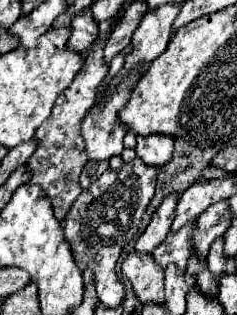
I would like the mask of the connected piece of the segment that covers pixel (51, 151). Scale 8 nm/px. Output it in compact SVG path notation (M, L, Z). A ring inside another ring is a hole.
M111 29L101 35L93 47L91 47L91 53L89 57L85 59L85 65L83 69L79 71L77 79L71 83L71 87L61 93L55 101L55 107L53 107L53 113L51 117L41 123L41 127L37 129L37 135L35 139L39 141L39 147L35 149L35 153L29 157L27 165L33 173L31 177L31 183L35 185L41 185L43 191L49 195L51 203L53 203L53 209L55 209L55 217L59 221L65 219L69 207L73 205L73 201L79 197L81 193L81 185L79 185L79 175L81 175L81 169L83 165L87 163L87 157L83 157L83 151L85 151L85 143L83 143L83 137L81 137L81 121L83 117L87 115L87 111L93 107L95 103L95 95L97 95L97 87L99 83L105 79L105 75L109 73L109 65L105 63L103 59L103 49L107 45L107 39L109 39L109 33Z

